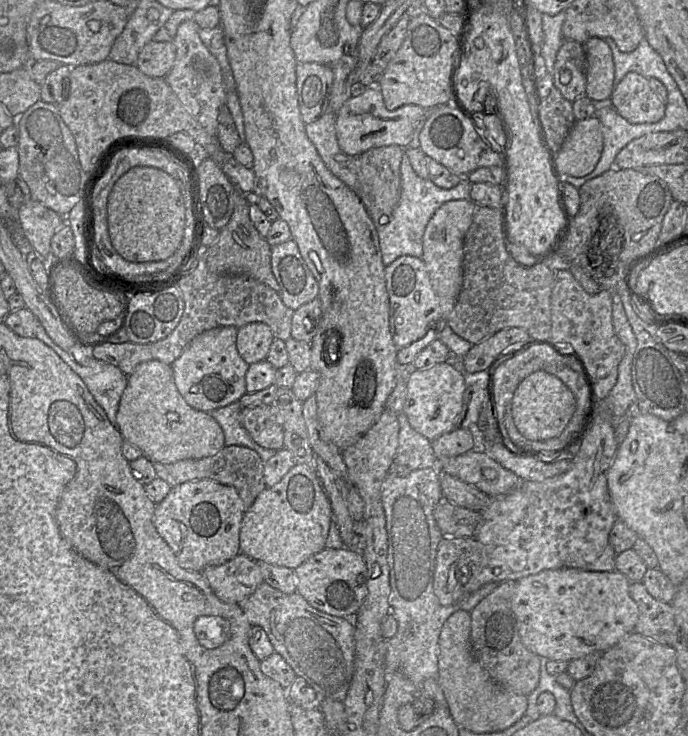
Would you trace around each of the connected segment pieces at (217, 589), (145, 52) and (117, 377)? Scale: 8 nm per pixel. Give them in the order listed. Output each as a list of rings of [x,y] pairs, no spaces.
[[[243,553],[203,572],[218,598],[229,604],[240,604],[264,582],[259,563]]]
[[[151,40],[139,53],[137,68],[150,77],[165,78],[173,67],[176,57],[175,46],[171,41]]]
[[[35,320],[35,337],[52,348],[87,385],[96,402],[117,427],[116,415],[128,376],[117,366],[97,360],[92,349],[86,352],[68,352],[58,346],[48,335],[42,323]]]

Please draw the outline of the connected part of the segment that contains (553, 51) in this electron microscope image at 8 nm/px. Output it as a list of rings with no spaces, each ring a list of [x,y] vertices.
[[[562,11],[558,15],[542,15],[542,26],[544,32],[544,42],[541,47],[541,54],[545,60],[547,73],[554,73],[556,56],[565,42],[562,35],[562,26],[566,19],[566,12]]]

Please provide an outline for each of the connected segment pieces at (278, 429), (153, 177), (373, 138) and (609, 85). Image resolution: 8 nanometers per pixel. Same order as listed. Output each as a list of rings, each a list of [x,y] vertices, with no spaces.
[[[271,405],[244,407],[240,422],[259,446],[271,450],[284,447],[283,428]]]
[[[136,166],[121,176],[108,198],[108,232],[114,249],[127,261],[165,260],[181,244],[185,230],[185,205],[176,181],[165,171]]]
[[[378,85],[358,90],[337,112],[336,134],[340,148],[348,155],[360,156],[366,151],[382,146],[398,145],[408,148],[421,119],[427,120],[427,110],[418,105],[404,105],[395,110],[385,107]]]
[[[590,38],[584,44],[586,56],[586,91],[592,101],[611,97],[614,89],[614,61],[609,45],[601,38]]]

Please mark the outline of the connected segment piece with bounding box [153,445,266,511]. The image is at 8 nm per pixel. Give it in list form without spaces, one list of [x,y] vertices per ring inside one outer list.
[[[225,446],[215,455],[202,459],[153,464],[157,477],[166,481],[171,488],[188,481],[201,479],[210,479],[223,485],[233,486],[243,500],[245,511],[253,505],[260,492],[266,488],[264,462],[256,451],[245,446]]]

